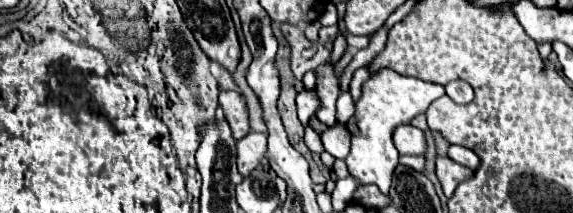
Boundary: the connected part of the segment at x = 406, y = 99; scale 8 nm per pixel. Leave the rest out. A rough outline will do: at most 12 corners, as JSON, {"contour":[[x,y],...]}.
{"contour":[[387,68],[347,122],[349,174],[387,194],[399,124],[443,94]]}

